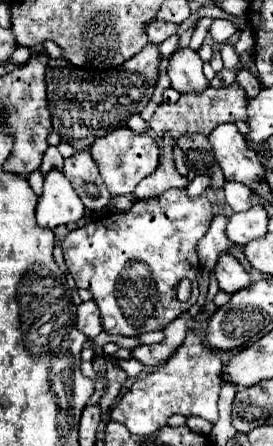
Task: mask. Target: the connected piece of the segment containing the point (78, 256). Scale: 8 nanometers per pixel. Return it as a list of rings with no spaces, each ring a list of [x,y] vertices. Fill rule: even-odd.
[[[171,188],[165,194],[149,200],[139,200],[133,208],[125,214],[107,214],[101,220],[91,220],[83,228],[75,228],[63,240],[61,250],[67,262],[67,268],[77,284],[77,288],[85,288],[93,294],[95,304],[101,310],[103,330],[107,334],[121,334],[121,336],[141,336],[145,332],[163,330],[175,316],[189,310],[199,296],[197,290],[197,272],[199,260],[195,246],[203,238],[213,218],[213,206],[205,196],[191,200],[185,188]],[[189,278],[193,284],[193,294],[187,302],[177,300],[177,284]]]

